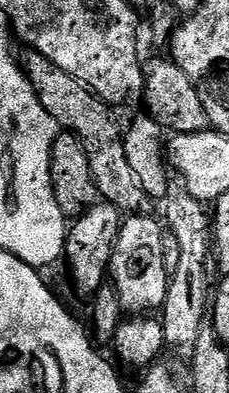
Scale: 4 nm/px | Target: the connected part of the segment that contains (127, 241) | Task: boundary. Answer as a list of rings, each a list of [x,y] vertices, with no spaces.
[[[131,214],[122,221],[119,237],[112,251],[109,280],[119,295],[122,307],[131,314],[162,309],[167,293],[169,273],[165,270],[165,257],[161,254],[164,229],[154,215]]]

